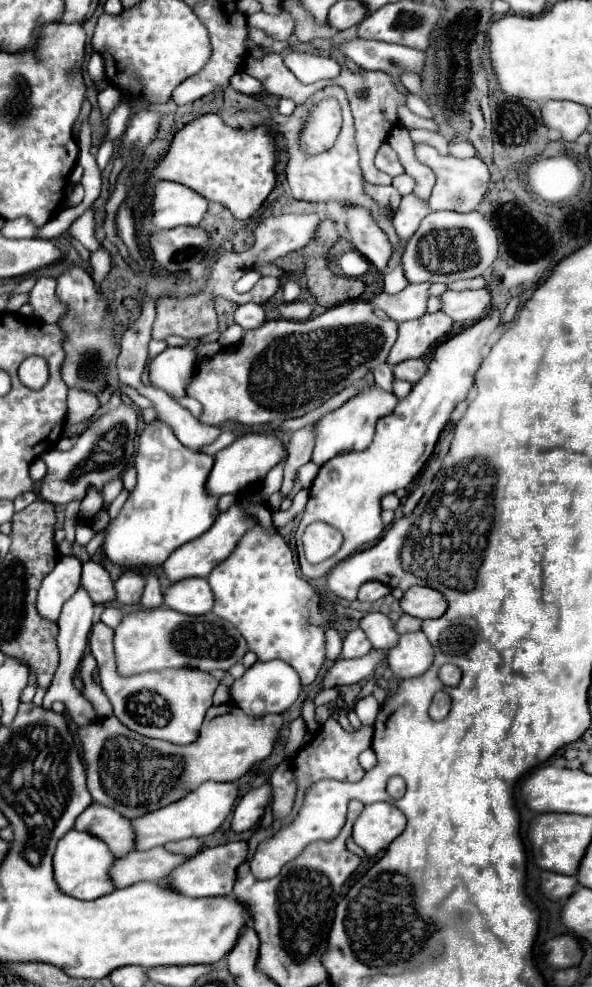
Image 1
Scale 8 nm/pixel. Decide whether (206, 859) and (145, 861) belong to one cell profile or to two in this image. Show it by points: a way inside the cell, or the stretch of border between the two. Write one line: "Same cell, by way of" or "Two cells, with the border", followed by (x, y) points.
Two cells, with the border (161, 884), (162, 881), (165, 880), (165, 878), (168, 878), (179, 866), (181, 866), (181, 864), (184, 864), (187, 860), (190, 860), (190, 857)

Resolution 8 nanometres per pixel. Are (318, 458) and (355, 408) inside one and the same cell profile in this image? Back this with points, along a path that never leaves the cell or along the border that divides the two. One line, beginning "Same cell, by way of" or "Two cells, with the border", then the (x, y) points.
Same cell, by way of (342, 432)

